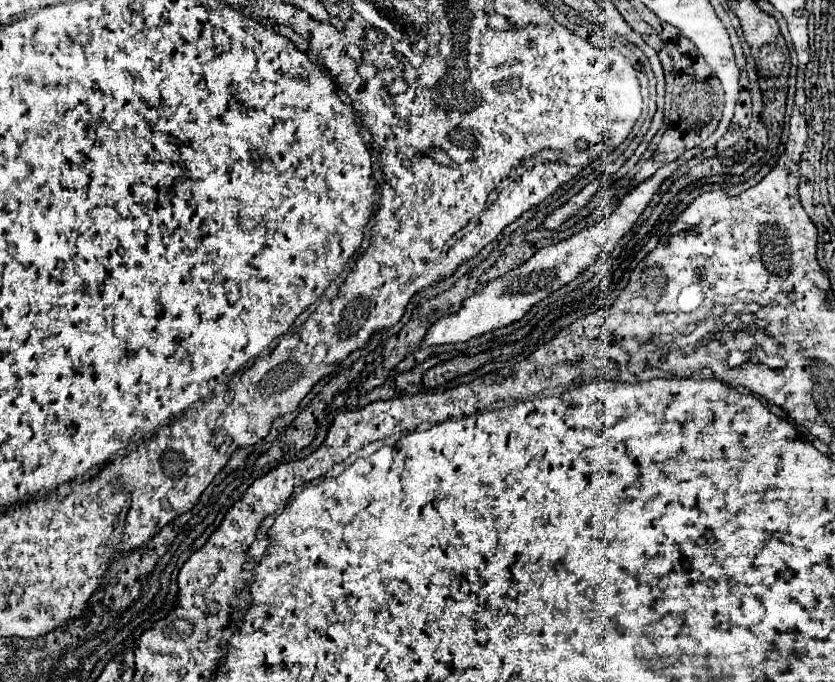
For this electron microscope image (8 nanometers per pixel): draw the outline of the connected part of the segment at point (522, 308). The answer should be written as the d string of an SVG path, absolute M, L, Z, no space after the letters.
M673 164L673 168L665 168L665 172L655 172L651 178L643 180L641 184L637 184L633 188L631 198L623 198L621 206L617 206L617 210L613 210L609 216L597 220L593 226L573 234L567 240L561 240L557 244L545 246L541 250L537 250L525 264L517 266L515 270L489 280L487 284L483 284L479 288L477 294L469 296L465 300L465 304L461 304L459 312L453 316L445 316L439 318L425 334L423 338L423 346L435 346L435 344L449 344L449 342L465 342L469 338L481 336L489 330L507 326L511 322L517 322L519 318L525 316L525 312L537 304L539 300L547 298L551 292L559 290L561 286L565 286L567 282L571 282L573 278L579 276L579 272L583 268L587 268L589 264L595 262L597 254L611 252L615 248L615 244L619 242L619 238L633 226L633 222L639 218L639 214L645 210L645 206L649 204L649 200L653 198L653 194L659 190L661 182L665 178L669 178L673 172L677 170L677 164Z

